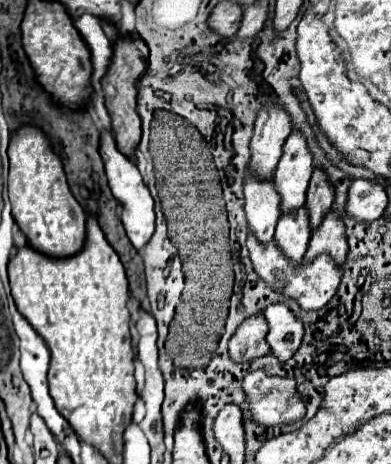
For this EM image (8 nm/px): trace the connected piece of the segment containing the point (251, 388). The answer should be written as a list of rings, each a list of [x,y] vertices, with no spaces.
[[[258,369],[246,375],[244,393],[254,421],[266,427],[298,421],[306,413],[306,405],[292,377],[278,377]]]

